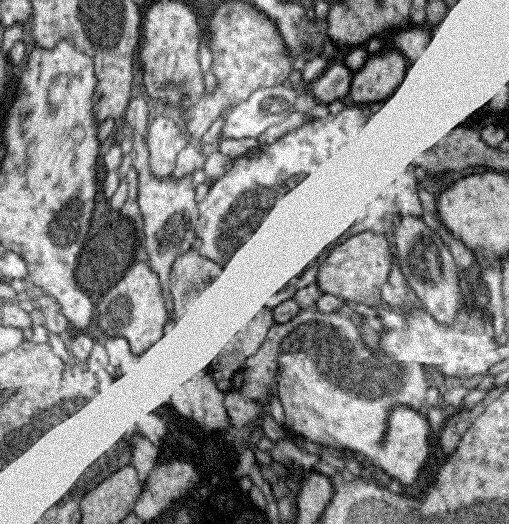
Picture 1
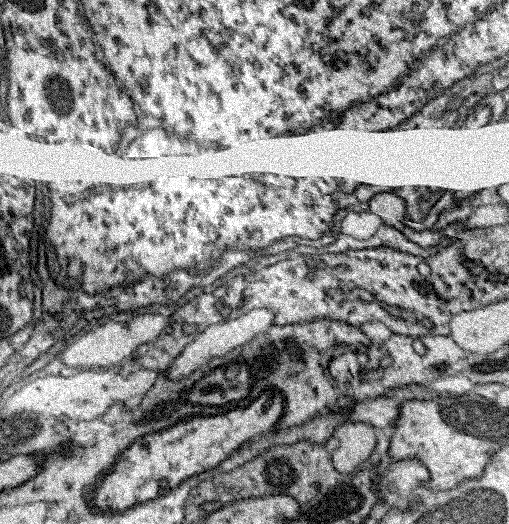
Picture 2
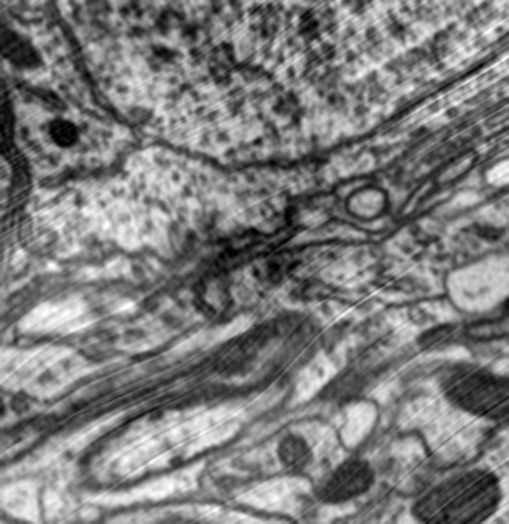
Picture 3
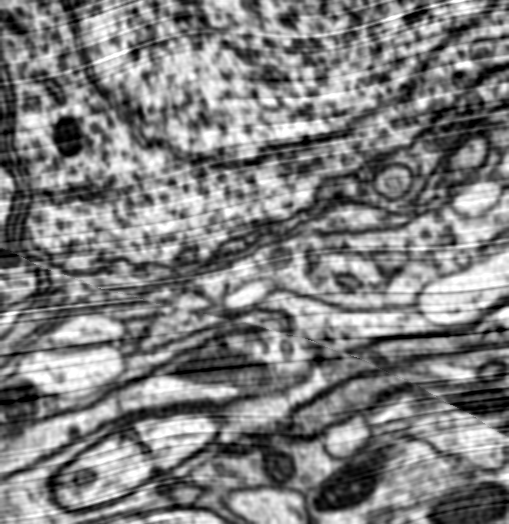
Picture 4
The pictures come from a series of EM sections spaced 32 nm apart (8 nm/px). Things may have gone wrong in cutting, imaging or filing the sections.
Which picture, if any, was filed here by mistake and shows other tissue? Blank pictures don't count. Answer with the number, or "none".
1

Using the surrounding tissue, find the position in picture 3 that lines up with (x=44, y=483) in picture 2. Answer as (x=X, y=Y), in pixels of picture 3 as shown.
(x=41, y=451)

